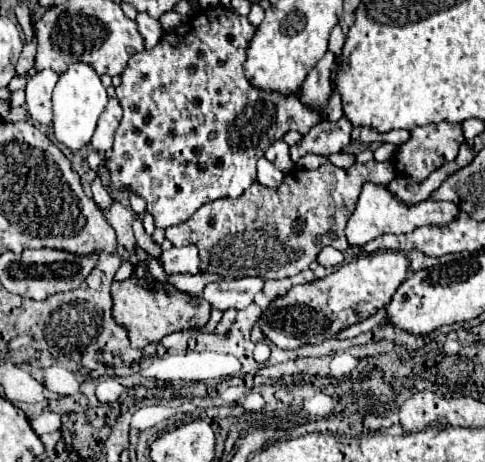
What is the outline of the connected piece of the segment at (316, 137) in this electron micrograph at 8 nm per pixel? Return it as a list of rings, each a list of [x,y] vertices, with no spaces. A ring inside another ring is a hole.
[[[341,117],[339,121],[321,121],[319,125],[315,125],[315,129],[311,127],[303,139],[299,143],[295,143],[291,147],[291,159],[297,163],[303,155],[307,153],[315,153],[315,155],[331,155],[331,153],[341,153],[345,145],[349,145],[351,141],[351,123],[347,117]]]

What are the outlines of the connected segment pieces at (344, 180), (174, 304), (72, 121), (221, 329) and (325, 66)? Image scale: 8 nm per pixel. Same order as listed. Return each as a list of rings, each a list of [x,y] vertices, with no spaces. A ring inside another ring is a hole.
[[[369,161],[365,165],[355,163],[349,169],[339,169],[335,165],[321,165],[319,169],[293,169],[289,175],[285,175],[283,183],[275,189],[261,187],[261,183],[253,183],[241,197],[237,199],[217,199],[203,207],[199,207],[185,223],[173,225],[165,229],[165,237],[181,247],[181,245],[197,245],[201,251],[201,267],[205,267],[205,273],[217,273],[223,277],[263,277],[263,279],[283,279],[293,277],[307,269],[315,257],[321,253],[323,247],[331,245],[339,251],[347,251],[349,243],[345,239],[345,225],[349,215],[353,213],[353,207],[357,205],[361,185],[371,183],[391,183],[393,179],[393,163],[377,163]]]
[[[137,277],[113,283],[113,317],[117,319],[117,323],[127,327],[131,345],[137,349],[145,347],[147,343],[157,343],[181,329],[199,329],[209,321],[209,313],[211,305],[203,297],[183,293],[169,281],[163,281],[159,287],[145,287]]]
[[[71,63],[69,69],[59,77],[53,91],[53,129],[57,141],[67,145],[69,149],[85,147],[95,131],[97,119],[107,105],[107,91],[101,83],[101,77],[89,63]]]
[[[227,309],[227,311],[223,313],[223,319],[219,321],[219,325],[215,327],[215,333],[225,333],[225,331],[233,325],[235,315],[237,315],[237,311],[235,311],[235,309]]]
[[[327,51],[323,59],[311,69],[307,75],[303,87],[301,87],[301,99],[303,103],[309,103],[313,107],[321,107],[325,111],[327,97],[331,93],[331,69],[335,63],[335,53]]]

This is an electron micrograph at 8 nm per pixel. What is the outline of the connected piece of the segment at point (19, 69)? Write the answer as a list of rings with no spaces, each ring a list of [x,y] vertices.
[[[35,35],[30,43],[25,44],[16,65],[16,74],[26,76],[28,71],[34,66],[34,59],[37,51],[37,41]]]

